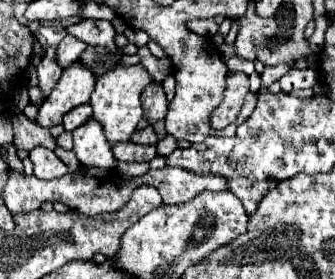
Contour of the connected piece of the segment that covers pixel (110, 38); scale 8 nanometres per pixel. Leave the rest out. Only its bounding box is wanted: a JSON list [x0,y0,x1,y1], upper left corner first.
[68,20,121,53]

